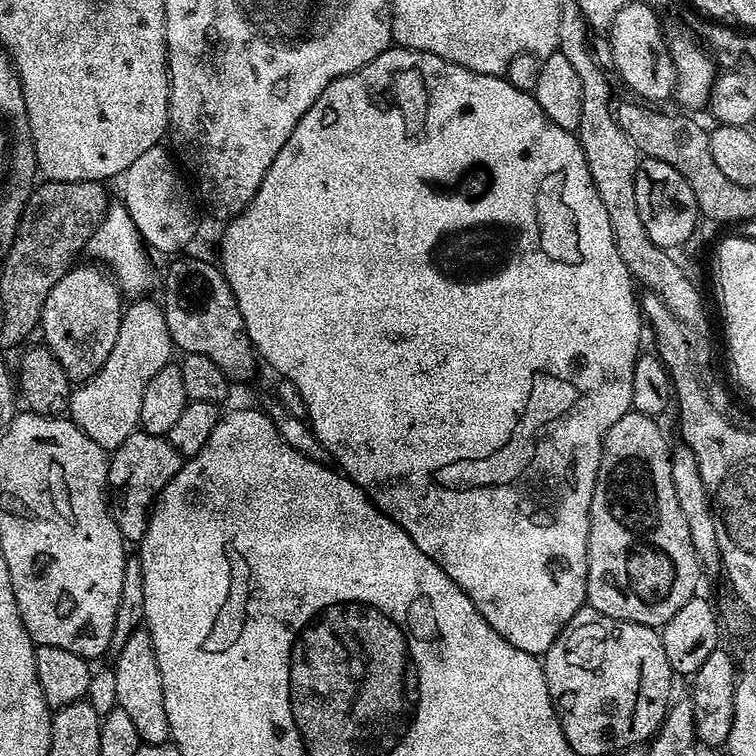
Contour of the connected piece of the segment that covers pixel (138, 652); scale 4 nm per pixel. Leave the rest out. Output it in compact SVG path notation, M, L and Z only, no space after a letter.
M141 626L138 630L134 630L126 646L122 646L122 650L115 653L114 659L116 659L114 671L118 707L126 710L143 743L169 743L172 731L170 718L166 718L166 702L162 698L162 674L158 674L158 658L154 654L154 646L147 627Z

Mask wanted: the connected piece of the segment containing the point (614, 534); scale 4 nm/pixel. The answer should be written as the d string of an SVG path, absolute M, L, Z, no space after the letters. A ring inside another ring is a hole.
M628 411L604 439L598 478L590 502L588 531L588 573L586 574L587 607L615 620L645 624L659 629L692 596L697 595L702 565L690 542L690 526L682 518L682 506L674 494L674 478L670 478L672 448L657 421L641 412Z

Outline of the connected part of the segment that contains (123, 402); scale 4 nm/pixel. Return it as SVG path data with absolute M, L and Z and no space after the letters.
M144 298L133 299L136 301L123 309L118 339L114 341L114 350L110 350L110 358L102 362L102 370L94 378L77 383L68 400L67 415L72 423L105 450L122 446L130 434L138 431L146 382L173 359L174 345L170 330L166 330L163 307L157 301L155 304L140 299Z

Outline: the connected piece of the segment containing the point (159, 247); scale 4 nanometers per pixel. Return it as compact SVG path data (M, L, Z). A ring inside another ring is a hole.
M164 146L151 148L146 150L146 154L141 154L135 162L130 162L127 172L122 176L122 181L124 180L122 203L130 214L134 226L140 231L145 245L153 253L176 252L172 254L180 254L187 249L184 247L196 236L197 205L194 203L193 193L173 153L167 147L165 148Z

